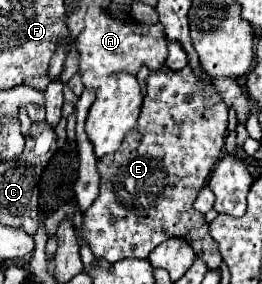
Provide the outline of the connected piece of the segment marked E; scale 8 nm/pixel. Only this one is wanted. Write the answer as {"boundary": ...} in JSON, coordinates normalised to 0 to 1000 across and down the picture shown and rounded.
{"boundary":[[[622,225],[607,246],[592,246],[592,254],[576,254],[576,261],[561,268],[553,296],[561,296],[561,331],[553,331],[553,352],[546,352],[546,380],[538,380],[538,408],[531,408],[531,430],[523,430],[523,458],[508,458],[508,465],[477,486],[469,514],[462,514],[439,542],[408,542],[408,549],[393,549],[393,556],[370,570],[370,599],[378,599],[378,620],[385,620],[385,655],[378,655],[378,690],[370,690],[370,704],[363,704],[363,711],[347,718],[347,732],[324,739],[324,754],[317,754],[317,817],[324,817],[324,838],[332,838],[347,880],[355,880],[355,894],[363,894],[370,908],[401,908],[408,923],[447,923],[447,915],[469,915],[469,908],[561,908],[569,887],[576,887],[599,859],[615,859],[622,845],[637,845],[637,838],[653,838],[653,831],[691,831],[691,838],[706,838],[706,845],[737,866],[744,894],[752,894],[798,944],[836,944],[836,930],[844,930],[836,866],[828,866],[828,852],[798,831],[798,789],[790,789],[782,761],[737,732],[737,711],[744,711],[752,683],[767,676],[767,662],[782,655],[790,620],[805,613],[821,570],[851,549],[851,528],[859,528],[859,458],[866,458],[866,366],[859,366],[859,359],[828,359],[828,366],[805,366],[805,373],[790,366],[790,352],[798,352],[798,345],[821,345],[836,324],[828,324],[828,310],[821,310],[805,289],[782,289],[782,282],[752,275],[744,254],[737,254],[737,239],[729,239],[729,225],[714,225],[714,232],[691,239],[691,246],[653,246],[637,225]]]}

